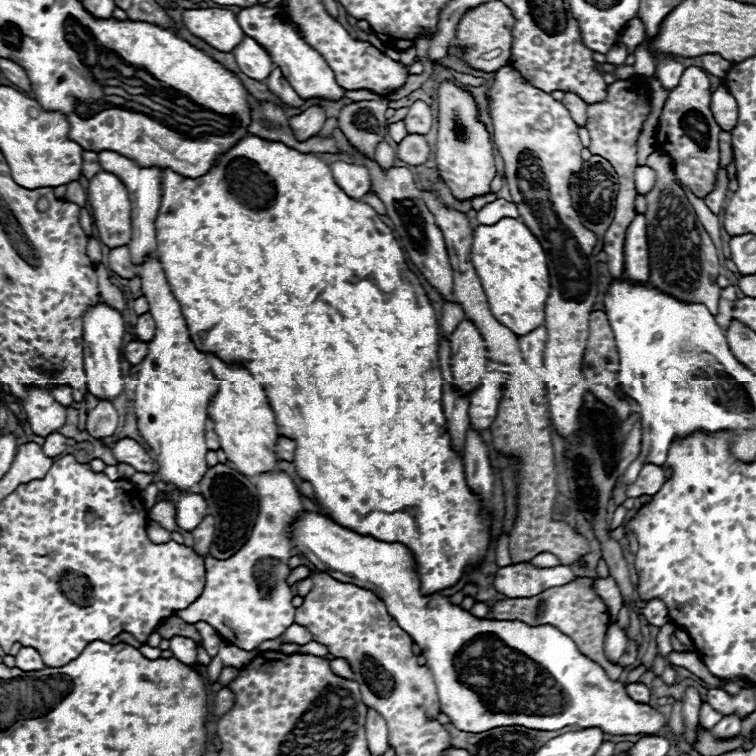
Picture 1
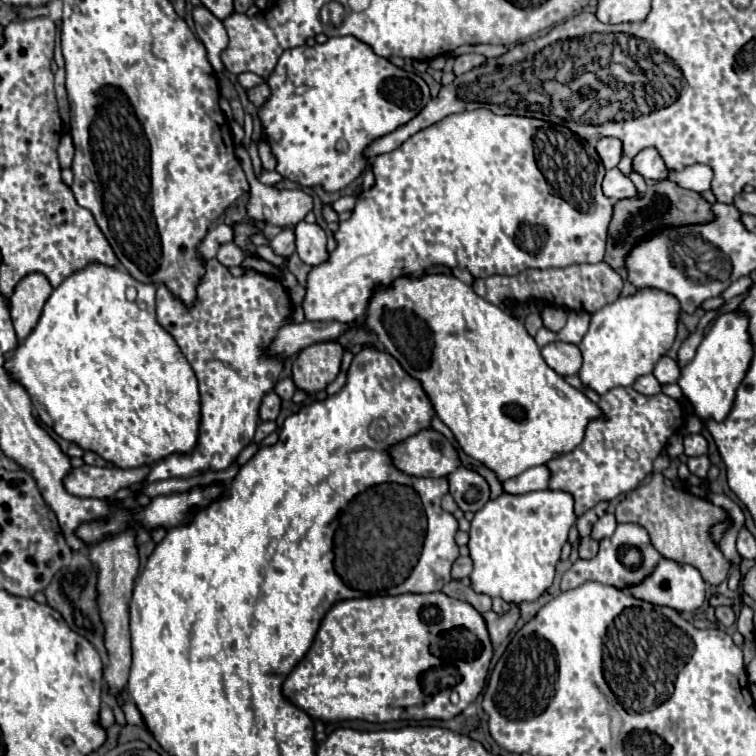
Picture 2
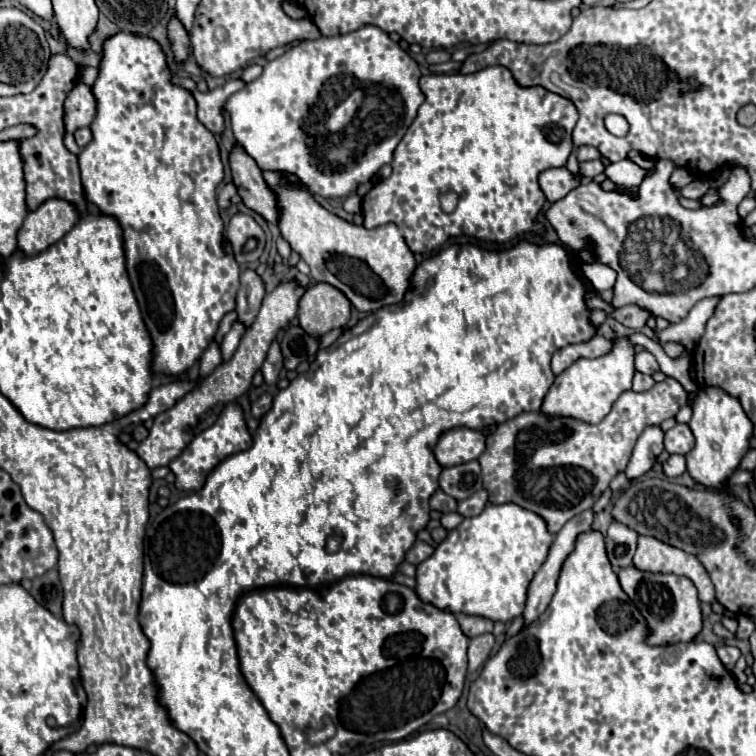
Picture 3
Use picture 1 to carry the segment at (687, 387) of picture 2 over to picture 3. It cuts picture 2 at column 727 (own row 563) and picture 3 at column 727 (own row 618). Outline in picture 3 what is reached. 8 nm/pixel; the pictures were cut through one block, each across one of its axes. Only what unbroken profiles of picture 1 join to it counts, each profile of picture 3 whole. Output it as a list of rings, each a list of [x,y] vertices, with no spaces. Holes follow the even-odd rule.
[[[702,388],[692,406],[692,412],[694,414],[690,420],[690,430],[696,438],[696,446],[684,456],[686,470],[698,484],[722,492],[728,484],[728,478],[740,466],[742,456],[750,448],[754,426],[742,410],[740,402],[720,388]]]

